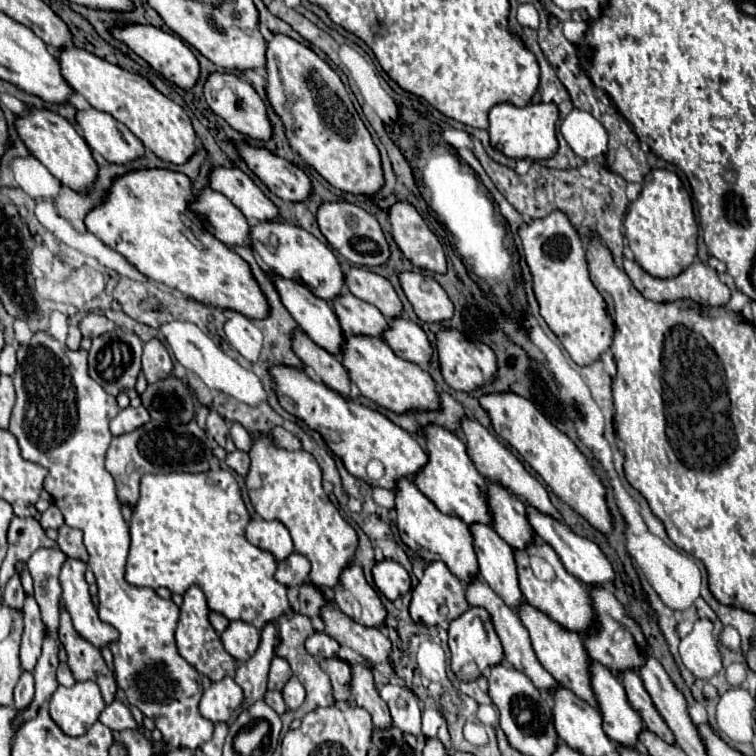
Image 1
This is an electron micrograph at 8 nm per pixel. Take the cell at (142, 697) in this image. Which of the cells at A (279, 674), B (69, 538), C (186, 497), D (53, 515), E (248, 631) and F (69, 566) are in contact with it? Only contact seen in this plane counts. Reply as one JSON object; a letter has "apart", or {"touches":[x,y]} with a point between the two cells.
{"A":"apart","B":{"touches":[82,538]},"C":{"touches":[126,562]},"D":{"touches":[60,512]},"E":"apart","F":{"touches":[109,624]}}

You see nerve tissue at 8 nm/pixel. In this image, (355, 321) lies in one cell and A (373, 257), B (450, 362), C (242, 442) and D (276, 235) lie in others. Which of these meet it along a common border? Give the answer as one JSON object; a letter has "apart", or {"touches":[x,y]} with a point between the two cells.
{"A":"apart","B":"apart","C":"apart","D":{"touches":[338,296]}}

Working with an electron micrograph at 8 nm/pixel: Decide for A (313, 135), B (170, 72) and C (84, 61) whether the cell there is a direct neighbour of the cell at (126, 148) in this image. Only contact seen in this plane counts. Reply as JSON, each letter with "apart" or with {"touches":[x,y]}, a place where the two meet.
{"A":"apart","B":"apart","C":{"touches":[123,124]}}

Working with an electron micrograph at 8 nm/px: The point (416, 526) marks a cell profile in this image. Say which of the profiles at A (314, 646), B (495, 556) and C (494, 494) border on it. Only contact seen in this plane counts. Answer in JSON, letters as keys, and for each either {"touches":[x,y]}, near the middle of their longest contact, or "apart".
{"A":"apart","B":{"touches":[475,551]},"C":"apart"}

